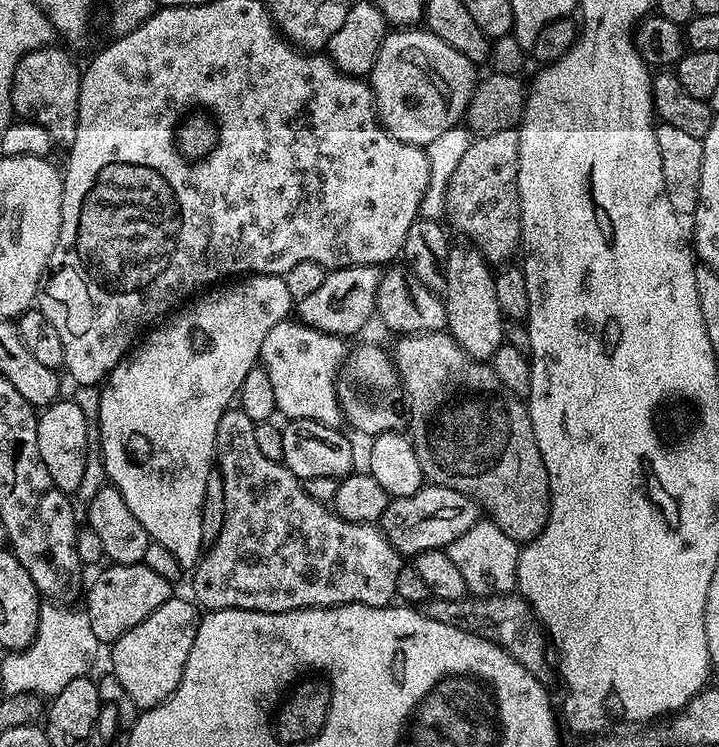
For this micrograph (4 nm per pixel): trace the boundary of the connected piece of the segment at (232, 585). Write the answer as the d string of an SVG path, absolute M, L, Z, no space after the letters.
M238 406L229 407L222 414L216 431L216 455L215 463L222 474L222 486L226 486L226 522L222 522L222 530L218 534L216 543L211 545L201 555L200 563L196 565L192 576L192 592L195 603L201 609L217 612L227 608L241 608L242 610L254 610L255 612L289 612L299 608L337 608L340 604L365 604L366 606L378 606L387 608L397 599L396 587L398 586L398 574L402 567L402 557L399 552L390 546L376 524L359 524L358 522L346 522L329 505L322 502L314 502L300 479L279 460L266 458L258 442L254 439L254 430L257 421L246 418L244 411Z

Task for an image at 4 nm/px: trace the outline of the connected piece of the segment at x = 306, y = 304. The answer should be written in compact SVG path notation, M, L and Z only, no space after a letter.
M359 264L350 268L334 268L325 275L322 286L313 290L295 305L294 312L300 323L316 328L331 336L349 338L358 333L373 317L377 290L383 271L379 265Z

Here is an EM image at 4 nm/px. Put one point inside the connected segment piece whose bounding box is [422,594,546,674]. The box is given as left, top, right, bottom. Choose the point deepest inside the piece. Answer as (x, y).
(507, 620)

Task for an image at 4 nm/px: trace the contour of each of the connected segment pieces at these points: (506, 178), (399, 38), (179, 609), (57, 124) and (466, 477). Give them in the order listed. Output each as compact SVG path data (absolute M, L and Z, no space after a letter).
M516 128L498 130L498 134L476 136L470 150L466 150L446 194L447 223L452 223L453 233L461 232L463 239L478 249L489 265L500 266L511 258L522 244L520 227L520 195L518 194L518 158L520 157L520 133Z
M400 26L395 30L389 31L385 35L382 46L378 50L378 58L374 62L370 73L370 87L372 97L376 99L376 115L380 118L380 123L384 129L394 138L398 138L404 144L419 144L426 146L430 142L434 142L434 138L438 138L438 134L446 134L446 130L457 127L465 119L468 111L468 103L472 97L472 92L476 89L478 83L477 69L462 54L458 54L458 50L454 50L454 46L446 46L446 42L442 42L442 38L438 38L435 34L428 31L423 26Z
M191 599L188 600L168 600L158 606L150 618L138 622L134 630L122 634L122 638L111 645L112 675L118 678L118 682L122 682L122 690L130 694L137 709L153 708L167 696L172 696L186 670L186 658L190 658L190 646L194 646L194 634L198 634L202 619L201 609Z
M57 46L35 48L27 52L16 64L14 78L12 79L12 111L21 121L36 123L41 127L43 135L61 144L64 150L72 147L74 134L78 134L78 98L80 97L81 69Z
M447 331L413 332L401 335L397 340L400 341L394 351L394 363L402 385L403 399L404 396L408 399L408 408L412 411L412 421L407 431L418 454L425 481L458 490L475 500L492 523L512 540L533 540L546 526L552 495L546 466L534 438L534 426L530 422L527 403L502 386L491 363L472 359Z

